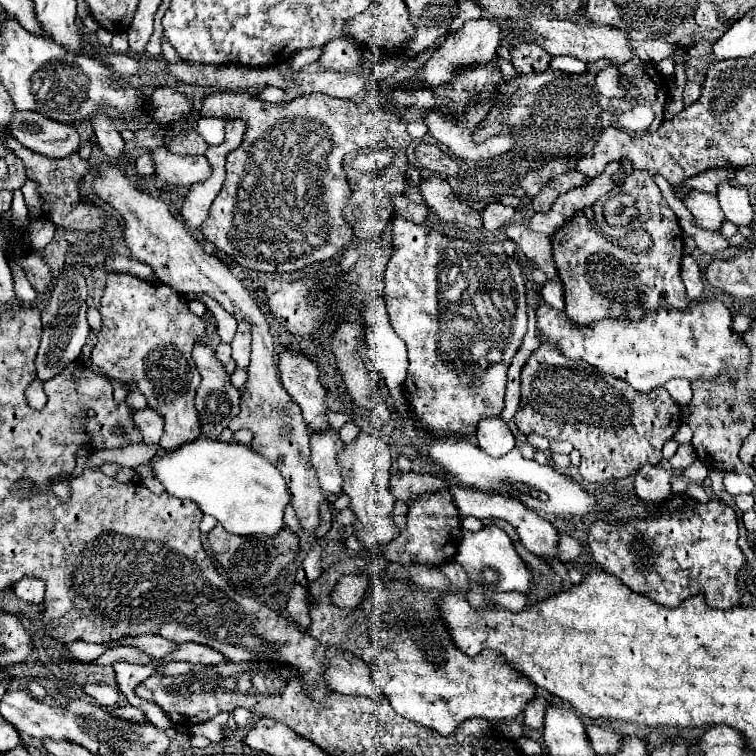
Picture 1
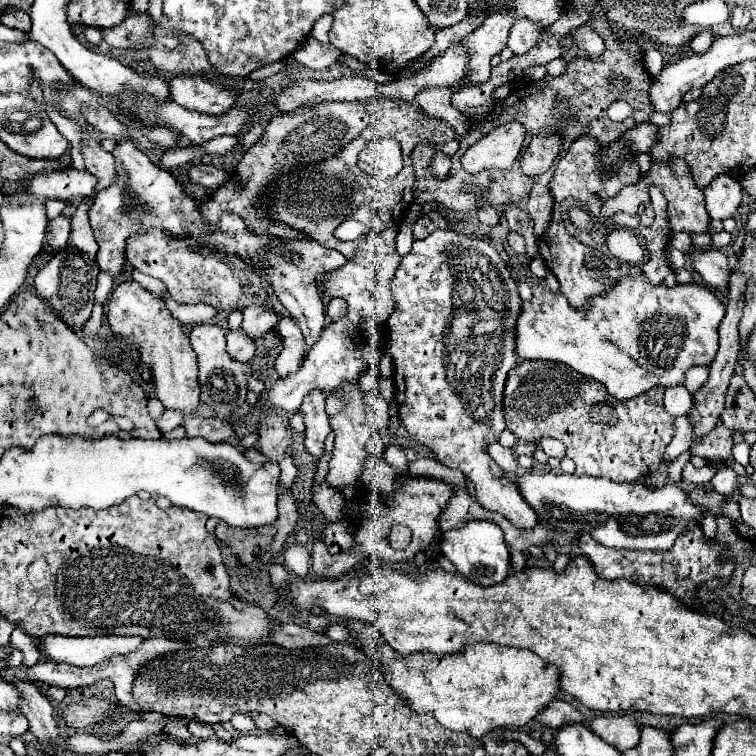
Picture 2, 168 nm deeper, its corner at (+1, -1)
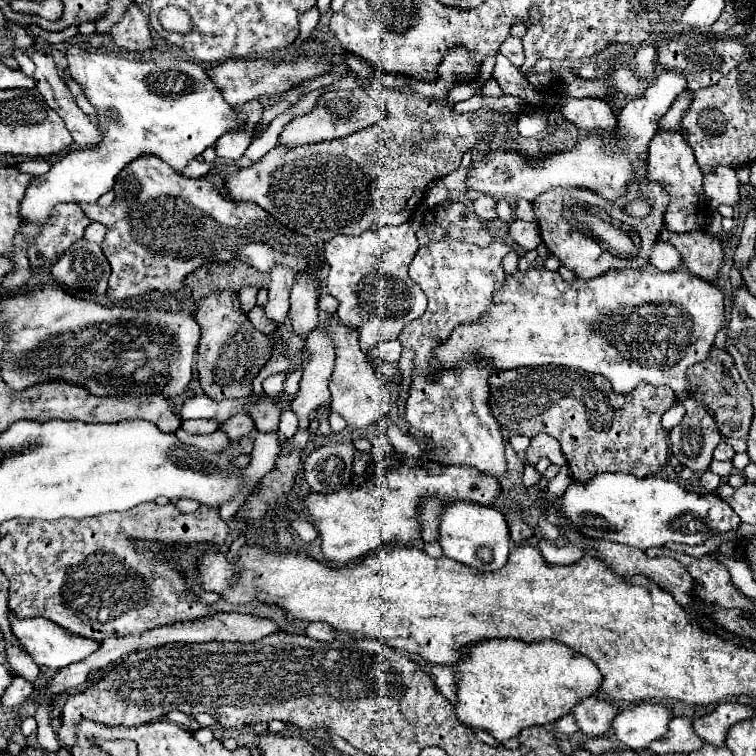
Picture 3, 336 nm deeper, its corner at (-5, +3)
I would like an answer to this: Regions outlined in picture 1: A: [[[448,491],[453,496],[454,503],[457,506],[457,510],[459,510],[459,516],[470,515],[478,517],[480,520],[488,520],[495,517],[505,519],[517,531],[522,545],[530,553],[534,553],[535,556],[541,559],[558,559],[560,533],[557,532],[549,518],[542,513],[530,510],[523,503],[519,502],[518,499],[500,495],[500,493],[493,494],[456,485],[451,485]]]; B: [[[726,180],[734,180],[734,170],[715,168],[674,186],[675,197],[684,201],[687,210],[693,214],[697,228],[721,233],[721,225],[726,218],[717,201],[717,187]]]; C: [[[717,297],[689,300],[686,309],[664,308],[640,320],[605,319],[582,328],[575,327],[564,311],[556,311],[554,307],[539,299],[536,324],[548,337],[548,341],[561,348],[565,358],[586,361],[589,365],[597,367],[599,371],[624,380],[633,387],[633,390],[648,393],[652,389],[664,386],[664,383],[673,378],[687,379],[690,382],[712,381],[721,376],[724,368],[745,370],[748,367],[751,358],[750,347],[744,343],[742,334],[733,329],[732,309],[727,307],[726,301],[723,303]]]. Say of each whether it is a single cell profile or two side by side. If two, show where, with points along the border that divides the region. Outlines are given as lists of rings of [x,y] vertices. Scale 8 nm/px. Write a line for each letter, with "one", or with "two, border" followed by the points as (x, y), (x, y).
A: one
B: two, border (716, 195), (694, 189), (684, 197), (684, 200)
C: one

